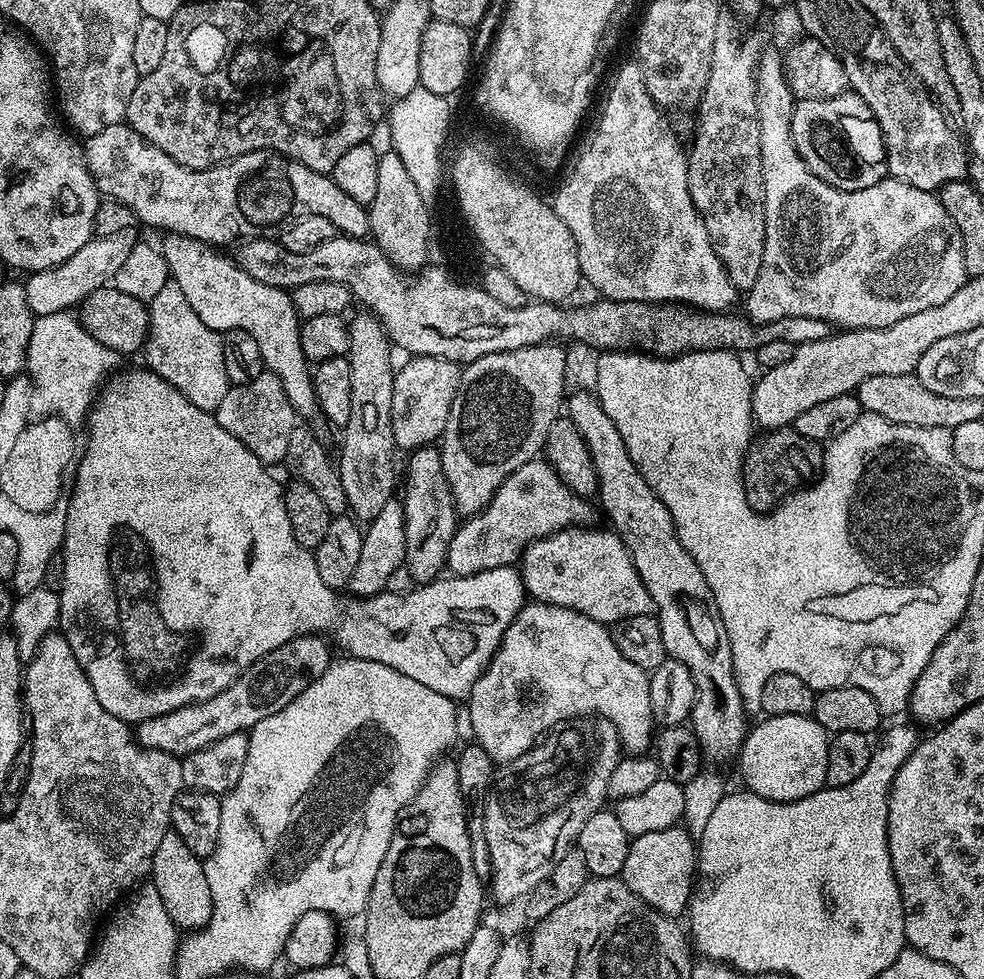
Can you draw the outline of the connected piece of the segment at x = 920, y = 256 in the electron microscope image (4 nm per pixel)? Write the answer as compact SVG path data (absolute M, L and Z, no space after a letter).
M768 52L768 56L758 56L756 62L756 97L758 98L758 130L762 146L762 178L764 179L764 213L766 214L766 242L762 254L762 270L758 270L758 282L746 294L748 311L746 316L753 324L775 322L780 318L805 317L825 320L831 326L839 326L844 330L854 328L885 328L894 326L894 322L902 322L902 318L910 318L910 314L919 314L922 310L930 310L930 306L942 306L946 298L954 298L958 290L968 281L966 258L962 246L962 234L956 223L946 214L946 206L942 206L939 195L935 191L927 192L917 186L908 185L905 181L885 178L874 182L874 186L866 186L866 190L850 190L843 192L818 178L802 162L796 153L792 137L792 112L796 108L796 97L788 88L788 78L784 68L776 68L776 56Z

